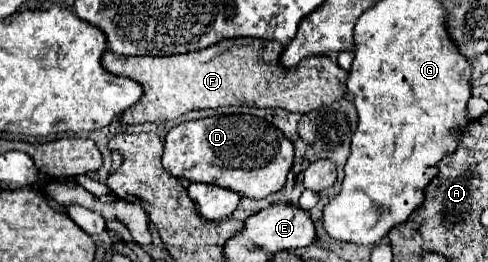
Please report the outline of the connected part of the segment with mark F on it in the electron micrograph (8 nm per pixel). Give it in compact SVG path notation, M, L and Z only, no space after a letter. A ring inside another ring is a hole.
M240 37L240 39L224 39L208 49L200 49L196 53L172 55L172 57L124 57L106 51L102 57L102 65L106 71L114 75L124 75L138 81L144 87L144 97L124 111L122 123L160 123L178 119L192 109L216 109L224 105L248 105L248 107L280 107L292 113L308 113L322 105L330 105L344 97L348 73L338 67L338 63L330 61L328 55L310 55L300 61L298 67L286 69L280 63L284 45L276 41Z

